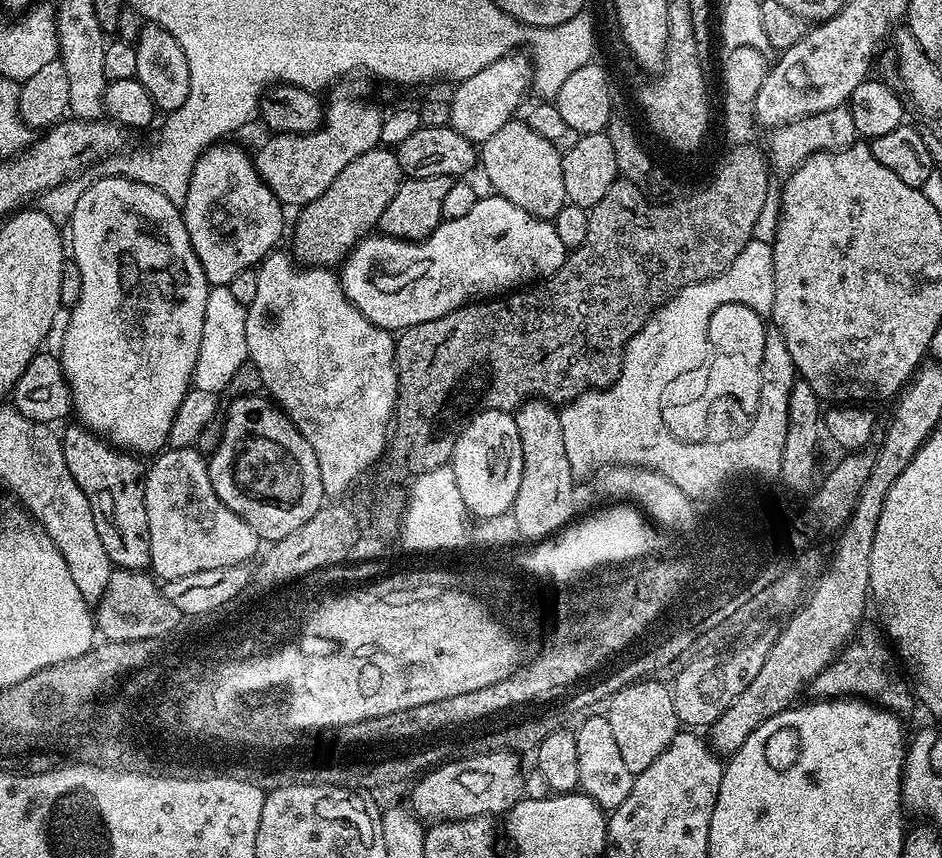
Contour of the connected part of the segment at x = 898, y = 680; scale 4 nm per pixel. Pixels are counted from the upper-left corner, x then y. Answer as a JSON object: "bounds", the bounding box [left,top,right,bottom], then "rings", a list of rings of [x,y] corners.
{"bounds":[810,632,914,714],"rings":[[[872,632],[849,640],[835,662],[826,666],[822,674],[812,679],[810,692],[813,692],[811,695],[816,698],[863,698],[897,714],[905,714],[904,712],[910,711],[912,704],[914,705],[913,689],[889,641],[884,638],[879,640]]]}

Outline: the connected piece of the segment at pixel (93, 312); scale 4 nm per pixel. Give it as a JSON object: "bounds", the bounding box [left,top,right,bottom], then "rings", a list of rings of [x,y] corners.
{"bounds":[58,175,210,454],"rings":[[[101,175],[100,180],[89,183],[78,198],[78,206],[74,206],[70,227],[72,227],[72,240],[70,236],[70,254],[75,259],[78,270],[82,270],[82,294],[77,304],[71,305],[68,316],[68,325],[64,328],[64,337],[60,340],[58,359],[68,389],[72,391],[72,407],[74,416],[79,423],[89,428],[98,436],[103,436],[110,444],[121,450],[133,454],[152,452],[156,454],[168,443],[170,426],[182,400],[186,398],[188,389],[193,387],[192,375],[198,362],[198,350],[202,342],[202,326],[209,319],[208,291],[210,285],[206,274],[202,270],[202,262],[198,262],[198,254],[194,254],[194,246],[190,246],[190,234],[186,230],[183,211],[164,192],[154,190],[150,186],[140,184],[137,180],[127,180],[125,176]]]}

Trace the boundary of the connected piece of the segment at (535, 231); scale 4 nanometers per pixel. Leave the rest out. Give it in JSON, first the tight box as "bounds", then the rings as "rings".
{"bounds":[338,194,566,334],"rings":[[[495,194],[481,195],[476,204],[466,214],[466,218],[454,218],[453,220],[441,220],[440,225],[428,235],[425,240],[399,240],[393,236],[383,234],[369,234],[356,243],[356,247],[348,253],[346,259],[339,265],[338,279],[346,298],[351,304],[356,305],[358,311],[370,322],[377,324],[379,328],[387,328],[389,332],[396,334],[405,328],[413,328],[422,322],[434,322],[434,318],[442,318],[442,314],[450,314],[456,308],[469,302],[479,301],[481,298],[492,298],[497,294],[507,293],[509,290],[519,289],[521,286],[531,285],[546,276],[552,276],[562,266],[566,255],[566,249],[562,238],[558,238],[555,223],[540,220],[530,215],[526,210],[518,210],[514,202],[506,202],[506,198]]]}

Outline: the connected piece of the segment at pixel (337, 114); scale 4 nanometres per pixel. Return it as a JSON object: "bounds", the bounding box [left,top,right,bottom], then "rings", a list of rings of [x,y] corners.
{"bounds":[254,86,385,206],"rings":[[[336,86],[331,89],[332,97],[326,100],[324,123],[315,132],[307,132],[305,136],[298,134],[272,134],[268,141],[254,152],[254,163],[258,174],[266,182],[281,205],[296,204],[303,206],[314,202],[318,194],[358,158],[358,154],[366,154],[366,150],[377,147],[381,143],[382,124],[385,117],[383,111],[372,104],[363,104],[358,97],[346,89]]]}

